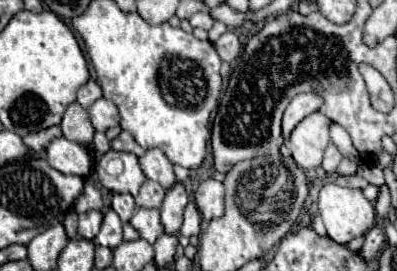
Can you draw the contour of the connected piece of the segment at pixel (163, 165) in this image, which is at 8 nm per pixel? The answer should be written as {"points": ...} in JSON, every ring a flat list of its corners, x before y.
{"points":[[148,149,140,157,140,167,148,179,160,183,164,189,170,189,176,183,172,163,160,149]]}

